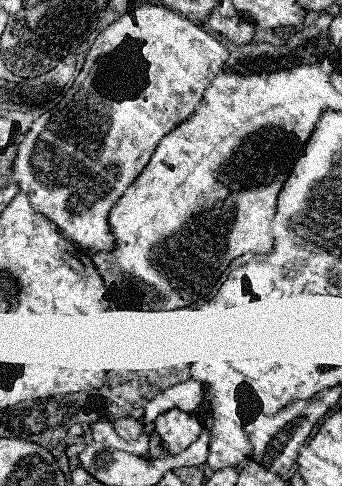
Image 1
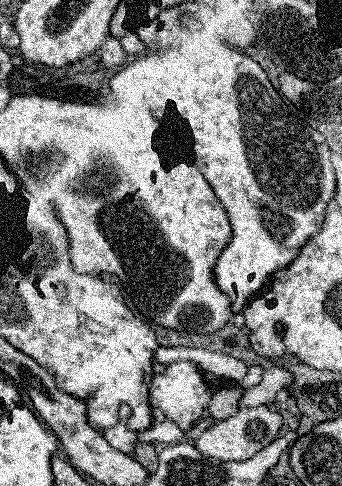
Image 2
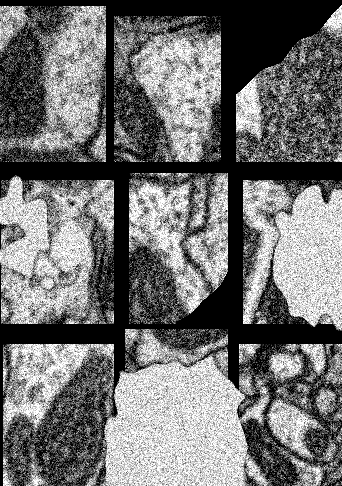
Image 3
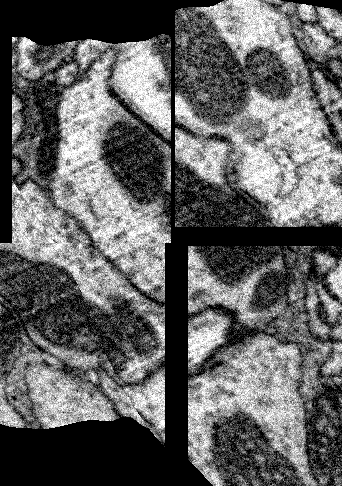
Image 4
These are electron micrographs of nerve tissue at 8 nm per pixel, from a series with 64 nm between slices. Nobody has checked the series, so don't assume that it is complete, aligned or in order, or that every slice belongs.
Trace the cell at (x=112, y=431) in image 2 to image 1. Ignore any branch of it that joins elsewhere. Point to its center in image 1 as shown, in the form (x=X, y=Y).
(x=222, y=481)

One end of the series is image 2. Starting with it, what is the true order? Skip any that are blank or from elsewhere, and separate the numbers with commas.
2, 4, 1, 3

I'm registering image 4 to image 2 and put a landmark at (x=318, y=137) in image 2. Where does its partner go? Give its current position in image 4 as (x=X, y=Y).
(x=38, y=342)

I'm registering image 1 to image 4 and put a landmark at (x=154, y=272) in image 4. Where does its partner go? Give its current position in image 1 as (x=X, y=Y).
(x=142, y=209)

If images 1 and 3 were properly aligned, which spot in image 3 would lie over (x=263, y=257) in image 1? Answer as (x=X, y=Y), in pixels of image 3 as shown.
(x=81, y=220)

